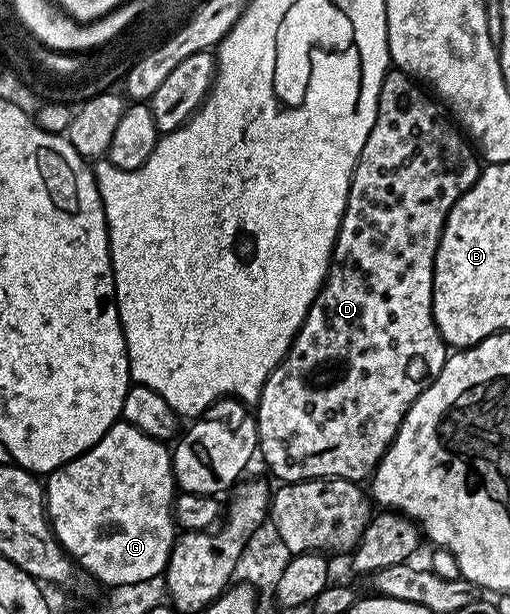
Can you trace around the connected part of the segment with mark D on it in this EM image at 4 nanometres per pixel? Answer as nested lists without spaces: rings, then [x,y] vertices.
[[[390,68],[383,79],[383,87],[379,91],[379,107],[375,115],[375,127],[371,127],[371,135],[367,139],[367,143],[363,143],[363,151],[359,155],[357,166],[353,172],[351,187],[347,195],[347,207],[331,255],[329,274],[326,275],[325,282],[321,285],[315,303],[311,303],[311,311],[307,311],[307,315],[303,319],[303,327],[295,335],[287,355],[277,364],[275,371],[271,371],[261,392],[261,397],[255,402],[259,457],[265,460],[266,467],[278,477],[276,479],[278,482],[292,483],[338,477],[361,483],[364,482],[364,477],[365,480],[372,478],[387,447],[395,439],[411,403],[415,403],[415,399],[419,399],[419,395],[423,395],[423,391],[435,380],[439,371],[443,371],[447,346],[439,335],[439,327],[433,318],[435,251],[439,247],[439,239],[443,235],[443,227],[451,207],[455,207],[458,199],[471,188],[483,168],[474,146],[466,140],[462,130],[451,121],[449,125],[448,120],[450,121],[450,118],[443,112],[442,106],[418,82],[406,77],[400,69]]]

